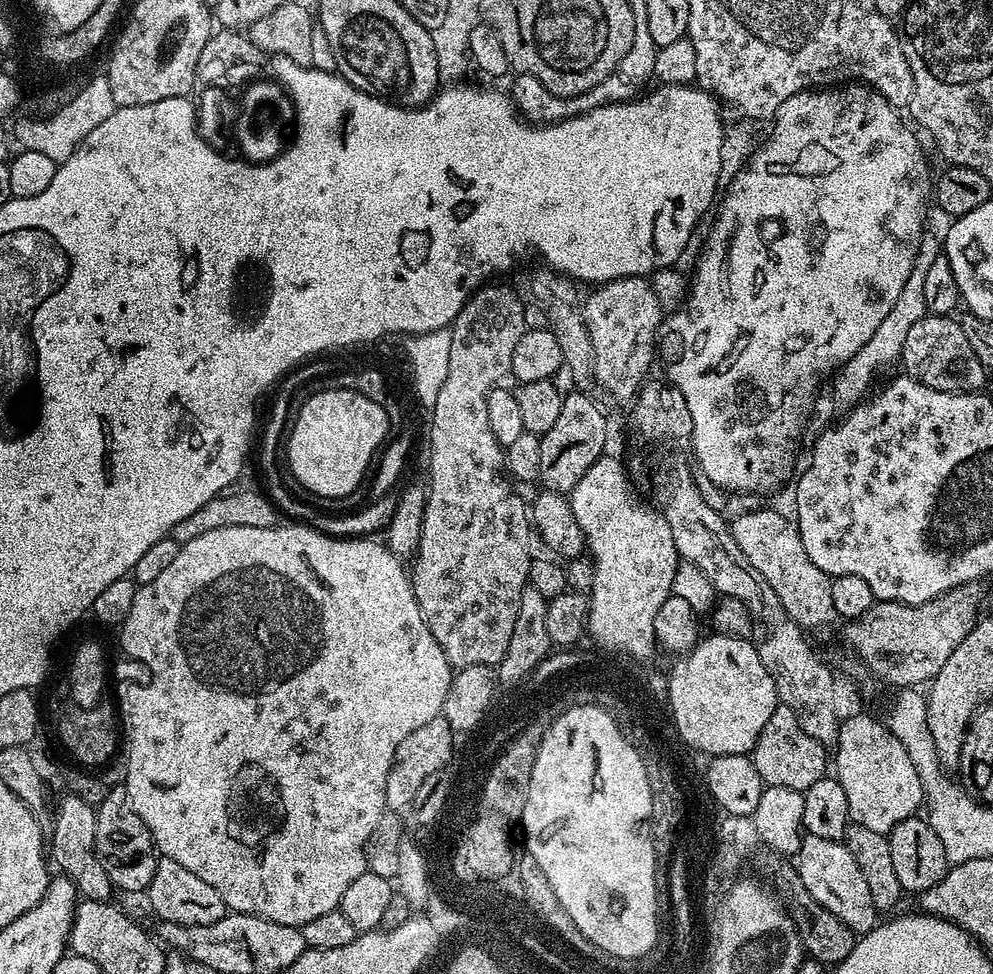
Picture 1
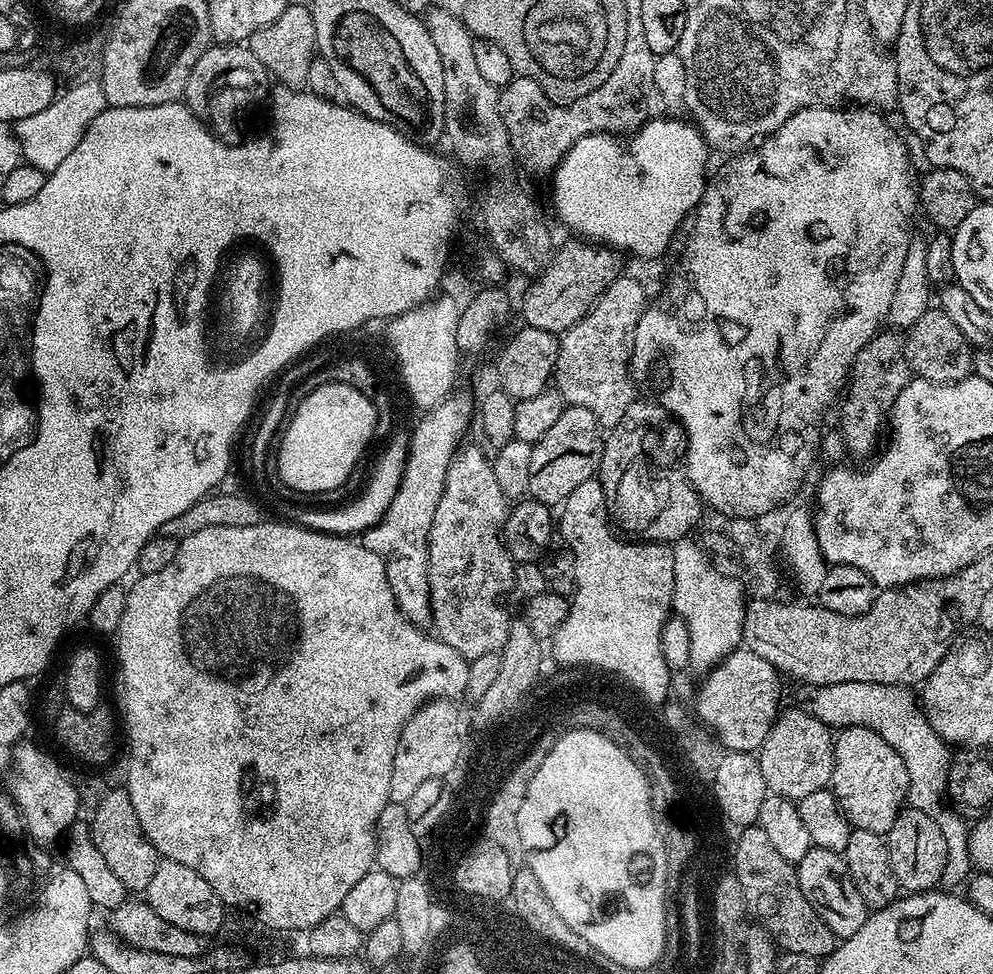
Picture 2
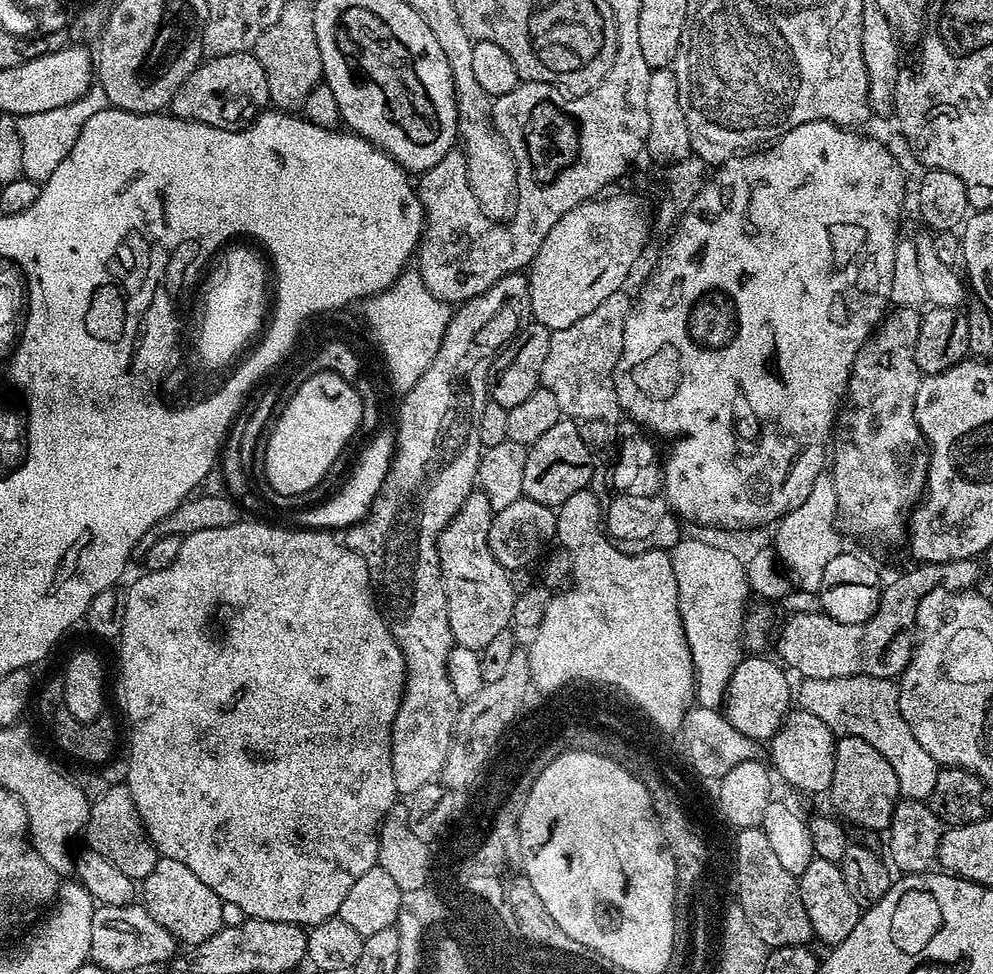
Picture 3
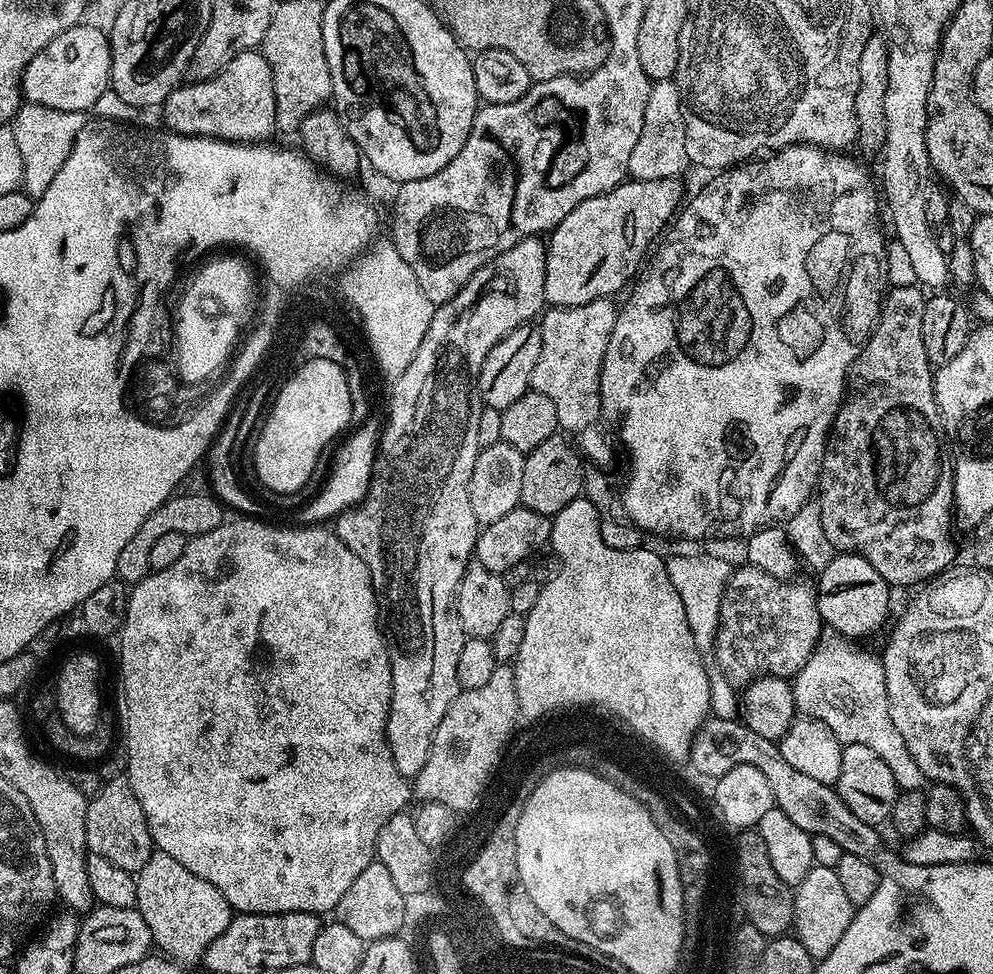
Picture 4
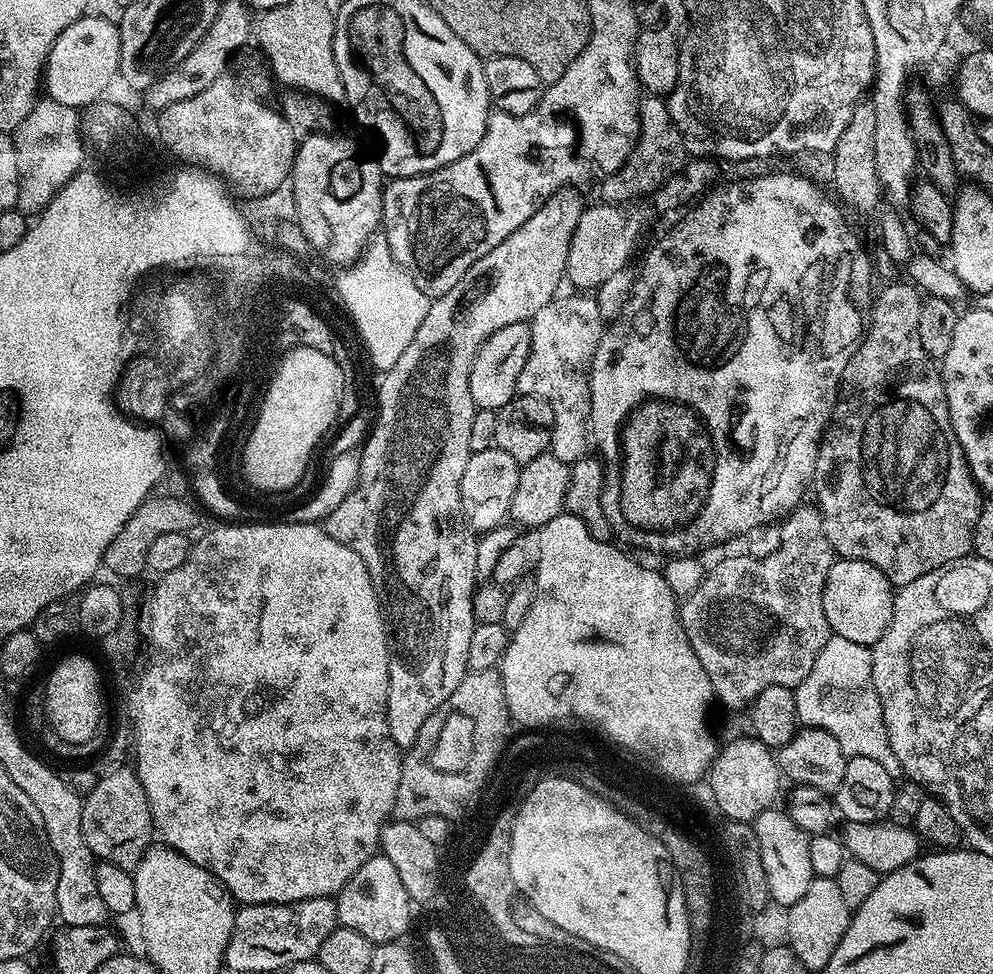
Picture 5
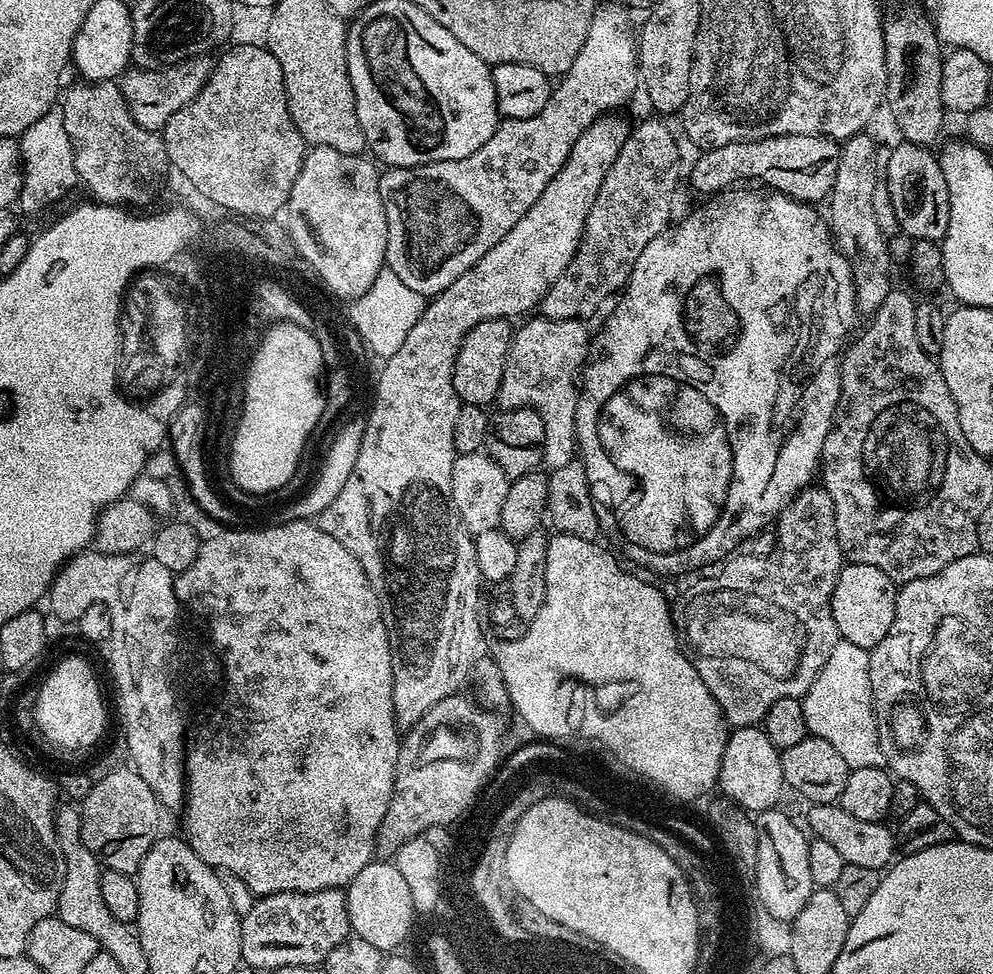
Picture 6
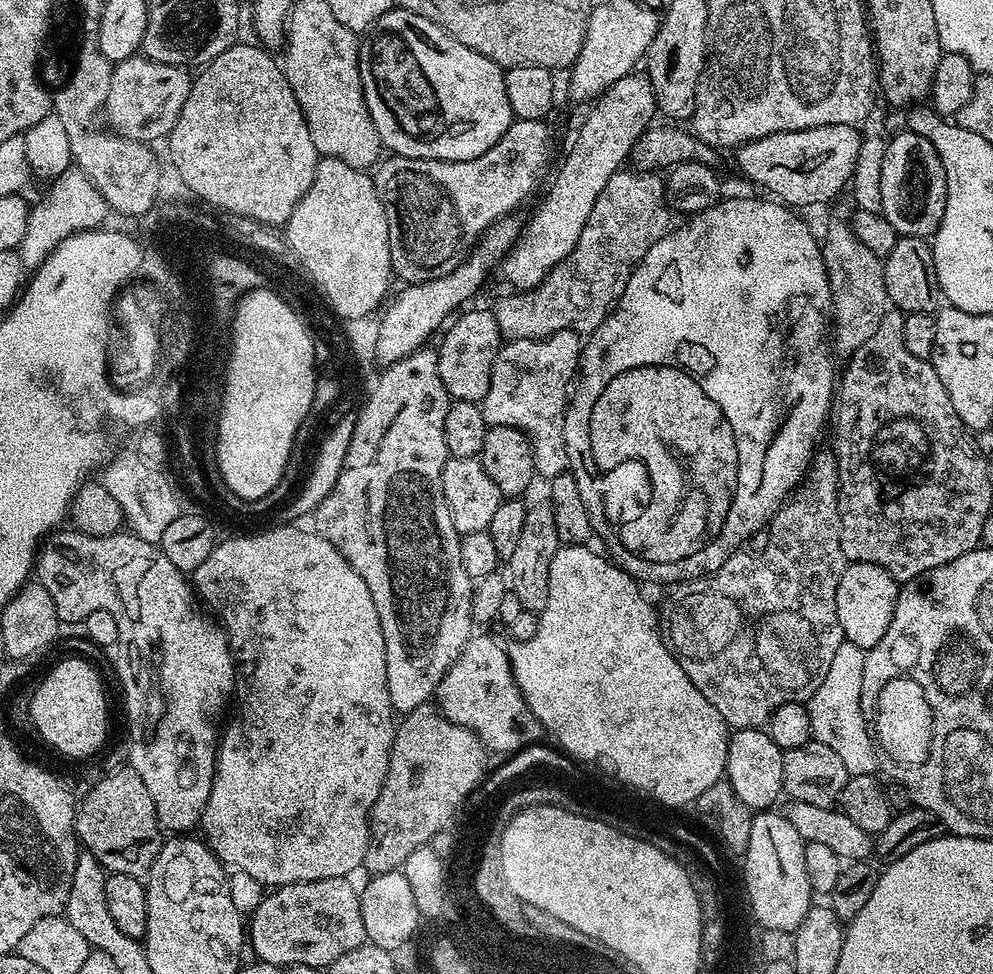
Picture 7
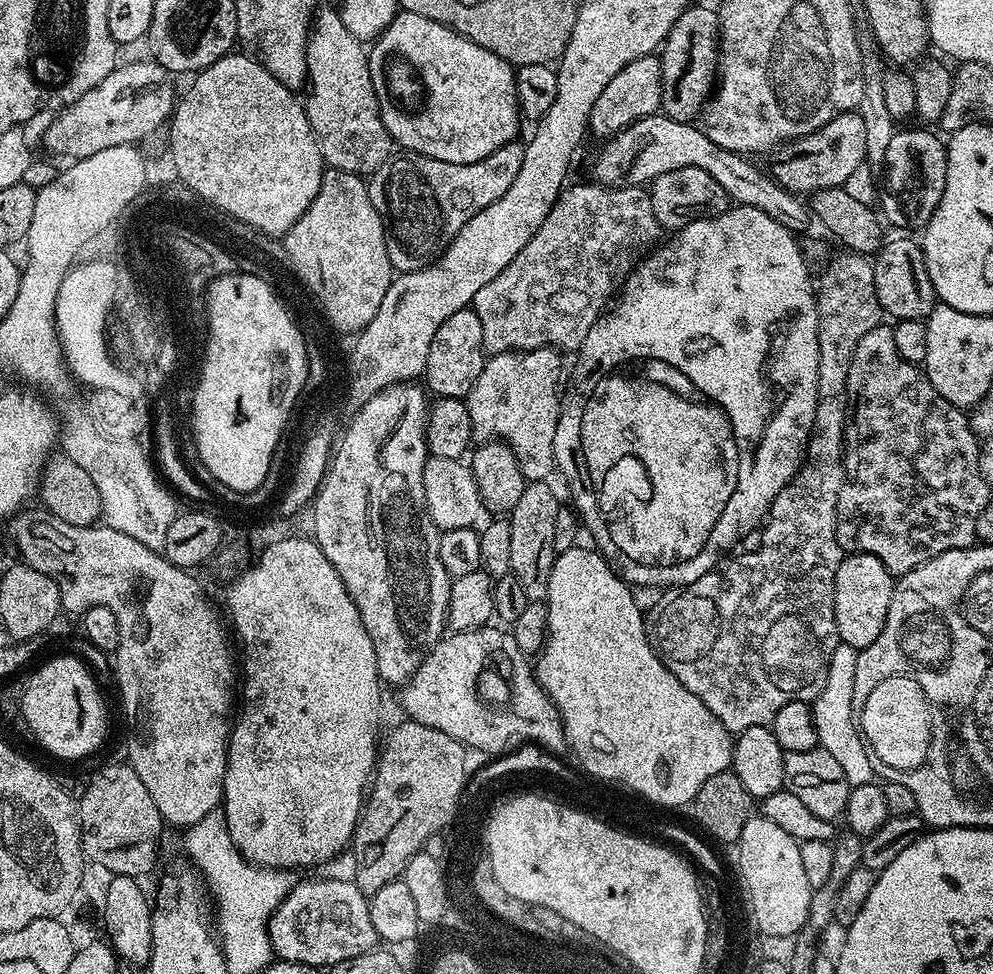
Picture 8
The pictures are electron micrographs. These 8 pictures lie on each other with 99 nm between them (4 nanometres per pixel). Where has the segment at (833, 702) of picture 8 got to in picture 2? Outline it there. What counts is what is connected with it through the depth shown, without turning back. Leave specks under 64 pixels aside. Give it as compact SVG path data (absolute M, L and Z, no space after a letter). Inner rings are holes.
M838 682L827 684L825 688L816 688L811 711L829 728L853 728L866 726L874 730L874 734L882 734L890 746L894 746L898 758L902 758L906 766L908 779L907 803L911 807L922 810L922 814L930 814L934 822L938 822L938 830L942 830L942 838L946 838L946 867L942 872L939 885L946 890L954 890L967 881L972 870L969 858L968 833L969 821L960 816L952 816L951 807L946 805L948 790L948 767L952 764L953 753L949 745L936 733L934 726L926 718L921 701L911 687L902 684L875 684L874 682Z

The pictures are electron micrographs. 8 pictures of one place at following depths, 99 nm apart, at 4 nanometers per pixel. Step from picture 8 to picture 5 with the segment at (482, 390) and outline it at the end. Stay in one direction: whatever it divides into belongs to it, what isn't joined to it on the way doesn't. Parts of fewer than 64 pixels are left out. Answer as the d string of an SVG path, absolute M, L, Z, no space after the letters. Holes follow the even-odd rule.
M592 294L557 295L531 320L532 333L528 343L528 356L518 374L517 393L521 396L537 396L550 402L554 410L552 447L554 458L571 466L587 457L590 448L586 444L588 419L590 418L590 382L588 372L592 368L594 350L606 327L604 312Z

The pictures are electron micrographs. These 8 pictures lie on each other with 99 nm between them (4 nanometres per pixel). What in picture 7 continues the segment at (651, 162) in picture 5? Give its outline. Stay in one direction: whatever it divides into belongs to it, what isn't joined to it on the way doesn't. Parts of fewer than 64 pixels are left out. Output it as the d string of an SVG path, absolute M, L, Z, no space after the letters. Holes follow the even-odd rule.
M648 170L631 171L615 172L606 186L602 186L576 247L565 260L551 268L534 290L520 290L512 294L516 296L504 296L497 302L494 315L501 337L508 340L543 340L555 332L591 334L607 318L610 309L620 299L622 290L626 290L626 282L630 282L630 274L638 262L642 262L646 250L650 250L650 246L654 246L654 242L658 242L658 238L662 238L670 228L670 209L664 198L665 181Z

